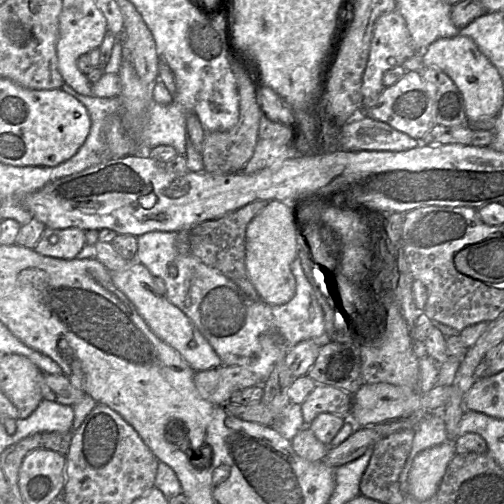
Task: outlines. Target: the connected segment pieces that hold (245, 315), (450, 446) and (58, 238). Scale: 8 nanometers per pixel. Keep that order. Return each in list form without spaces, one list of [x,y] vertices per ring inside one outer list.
[[[149,232],[137,237],[138,249],[135,262],[141,263],[154,277],[164,281],[168,301],[193,322],[219,356],[222,366],[247,368],[263,385],[276,363],[282,360],[290,349],[302,341],[317,339],[326,333],[323,310],[298,257],[291,264],[291,272],[296,281],[294,297],[286,304],[270,305],[262,300],[248,297],[233,281],[218,270],[202,263],[191,252],[187,255],[179,255],[175,246],[176,234]]]
[[[455,439],[421,451],[413,460],[408,475],[408,493],[417,501],[437,494],[448,464],[456,454]]]
[[[45,228],[35,252],[42,256],[72,260],[86,245],[85,231],[78,228]]]

